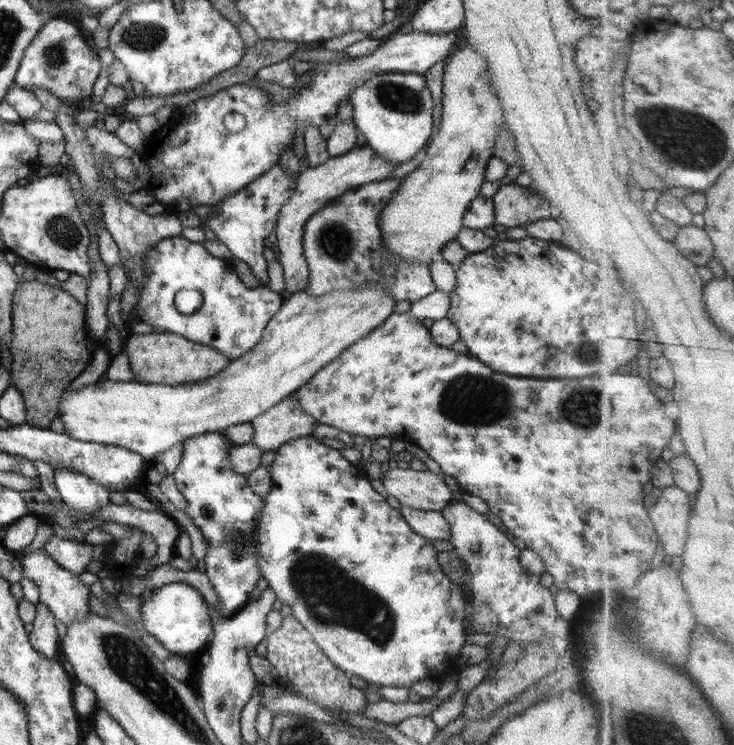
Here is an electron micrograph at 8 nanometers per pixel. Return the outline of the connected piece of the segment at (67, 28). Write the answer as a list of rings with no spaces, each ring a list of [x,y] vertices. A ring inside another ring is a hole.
[[[65,17],[48,19],[24,51],[15,83],[29,91],[33,86],[48,90],[64,103],[90,98],[93,86],[101,71],[101,62],[89,36]]]

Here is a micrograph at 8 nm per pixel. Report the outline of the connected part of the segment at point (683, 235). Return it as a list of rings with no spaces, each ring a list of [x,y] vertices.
[[[692,225],[682,227],[675,240],[680,252],[698,266],[707,266],[716,257],[717,246],[706,229]]]

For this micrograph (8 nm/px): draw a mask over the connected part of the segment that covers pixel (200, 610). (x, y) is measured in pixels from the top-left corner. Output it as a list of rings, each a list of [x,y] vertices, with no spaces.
[[[171,582],[156,588],[154,595],[143,601],[141,620],[137,622],[165,645],[166,650],[183,656],[188,652],[201,652],[213,636],[209,606],[198,589],[188,583]]]

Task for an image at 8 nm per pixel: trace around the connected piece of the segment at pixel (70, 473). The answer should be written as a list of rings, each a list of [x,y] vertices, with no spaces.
[[[58,470],[54,484],[64,503],[80,513],[85,520],[93,520],[93,514],[110,503],[110,491],[97,480],[74,470]]]

